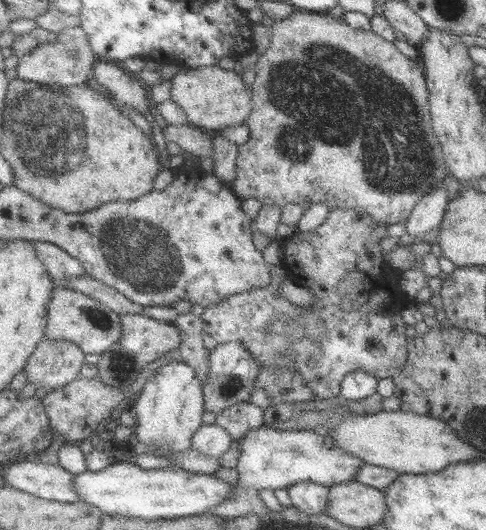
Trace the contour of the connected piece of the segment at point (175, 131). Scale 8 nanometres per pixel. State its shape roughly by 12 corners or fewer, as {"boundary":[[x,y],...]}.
{"boundary":[[184,124],[161,130],[165,140],[192,155],[215,155],[213,132]]}

